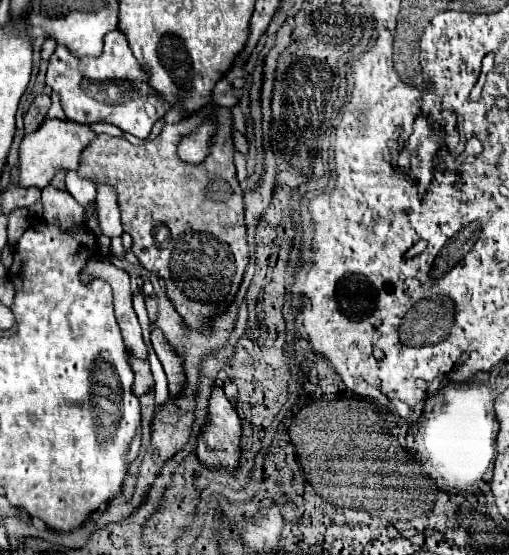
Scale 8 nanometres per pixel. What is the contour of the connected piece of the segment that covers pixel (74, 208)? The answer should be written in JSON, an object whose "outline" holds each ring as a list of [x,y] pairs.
{"outline":[[[53,186],[43,188],[43,216],[47,220],[65,220],[65,224],[69,224],[69,220],[77,220],[77,224],[83,224],[83,206],[75,202],[75,198],[63,190],[57,190]]]}

